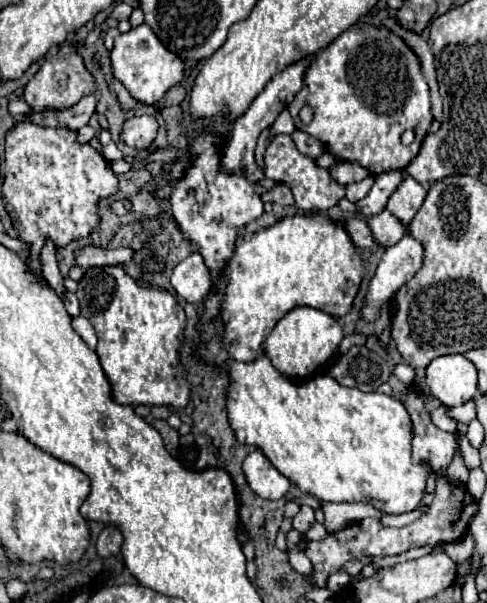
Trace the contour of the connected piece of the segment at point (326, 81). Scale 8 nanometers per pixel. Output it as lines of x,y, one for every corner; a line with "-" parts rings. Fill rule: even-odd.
364,22
348,28
330,46
312,56
302,88
288,104
288,110
296,128
320,140
338,162
354,162
372,176
404,170
418,154
432,124
430,92
416,54
390,30
-
304,104
314,112
314,120
308,126
298,118
-
406,130
414,132
414,142
408,146
400,142

